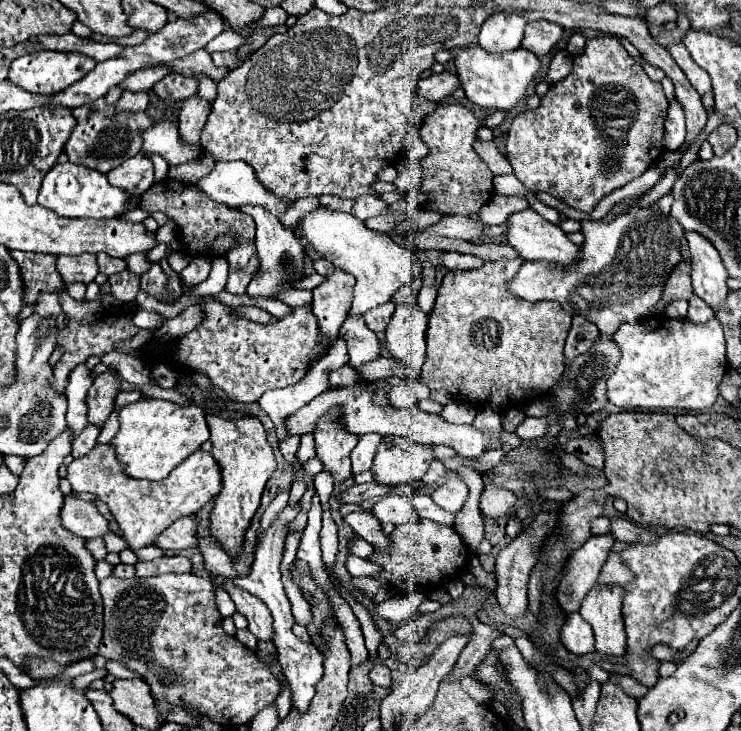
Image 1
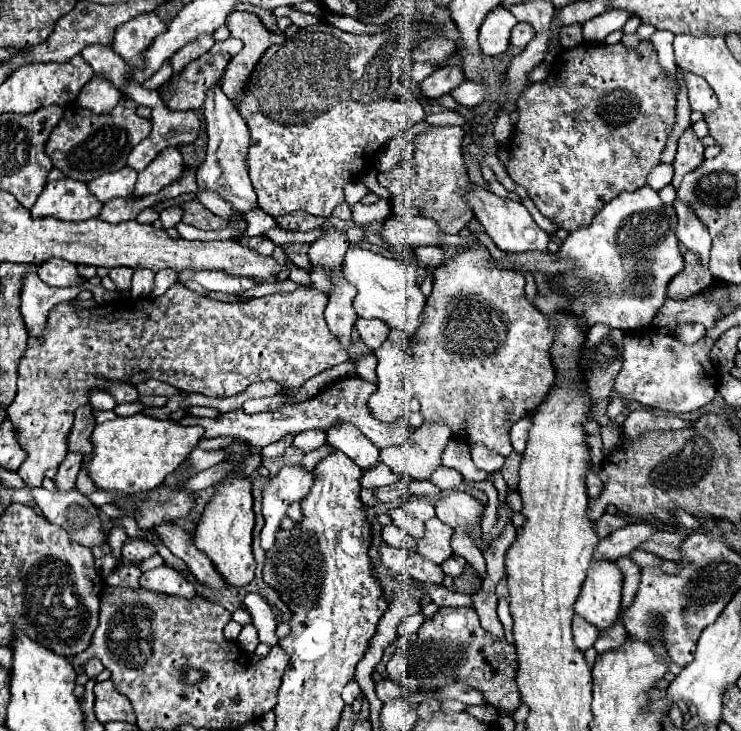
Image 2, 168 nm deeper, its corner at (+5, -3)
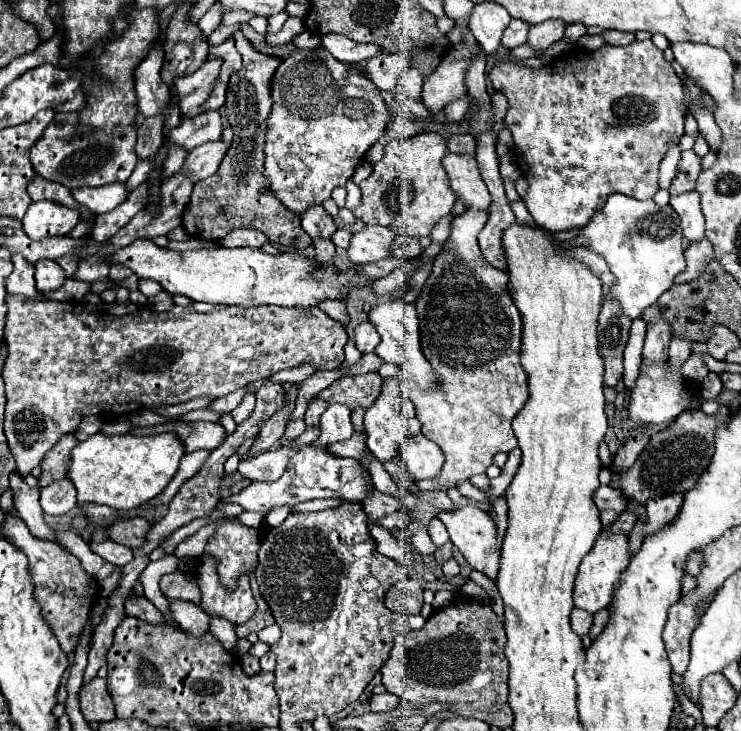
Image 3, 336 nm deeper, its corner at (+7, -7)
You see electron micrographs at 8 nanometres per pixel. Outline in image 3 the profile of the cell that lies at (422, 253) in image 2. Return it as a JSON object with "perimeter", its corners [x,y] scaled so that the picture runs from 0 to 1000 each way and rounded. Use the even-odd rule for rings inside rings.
{"perimeter":[[[536,324],[533,335],[530,335],[530,352],[541,354],[541,357],[552,357],[552,354],[563,354],[568,352],[571,338],[565,332],[565,327],[560,324]]]}

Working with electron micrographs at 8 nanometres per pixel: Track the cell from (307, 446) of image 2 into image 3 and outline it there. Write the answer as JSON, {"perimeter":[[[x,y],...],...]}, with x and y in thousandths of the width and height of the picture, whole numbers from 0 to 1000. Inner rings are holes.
{"perimeter":[[[422,546],[414,557],[414,565],[412,565],[412,579],[417,583],[426,583],[430,580],[432,570],[441,560],[443,553],[433,546]]]}

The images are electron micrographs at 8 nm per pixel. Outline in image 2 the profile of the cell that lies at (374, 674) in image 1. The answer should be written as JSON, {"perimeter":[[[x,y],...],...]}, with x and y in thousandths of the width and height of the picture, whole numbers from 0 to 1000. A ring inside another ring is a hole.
{"perimeter":[[[517,929],[514,934],[509,934],[506,945],[509,945],[509,953],[511,953],[517,962],[541,953],[541,937],[538,937],[538,934],[530,934],[528,929]]]}

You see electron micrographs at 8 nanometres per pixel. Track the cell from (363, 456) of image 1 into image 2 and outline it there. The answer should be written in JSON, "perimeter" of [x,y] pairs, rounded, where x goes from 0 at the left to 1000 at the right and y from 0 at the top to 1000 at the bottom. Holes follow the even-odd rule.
{"perimeter":[[[452,579],[452,584],[441,590],[441,606],[474,625],[487,642],[503,639],[511,631],[511,614],[506,614],[476,579]]]}

